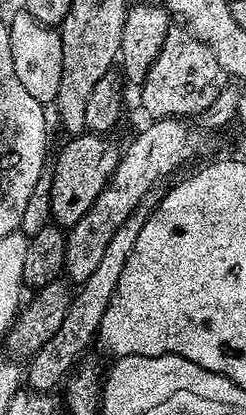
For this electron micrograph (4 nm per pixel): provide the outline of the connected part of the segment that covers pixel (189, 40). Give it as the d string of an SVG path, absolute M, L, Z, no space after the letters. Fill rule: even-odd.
M172 25L171 31L165 36L165 44L161 44L161 52L157 54L157 60L153 60L145 80L141 83L143 110L148 114L146 117L151 120L160 118L186 119L188 116L199 115L213 104L228 81L229 75L223 71L221 64L217 64L217 56L213 56L210 48L196 34L192 34L182 25Z

